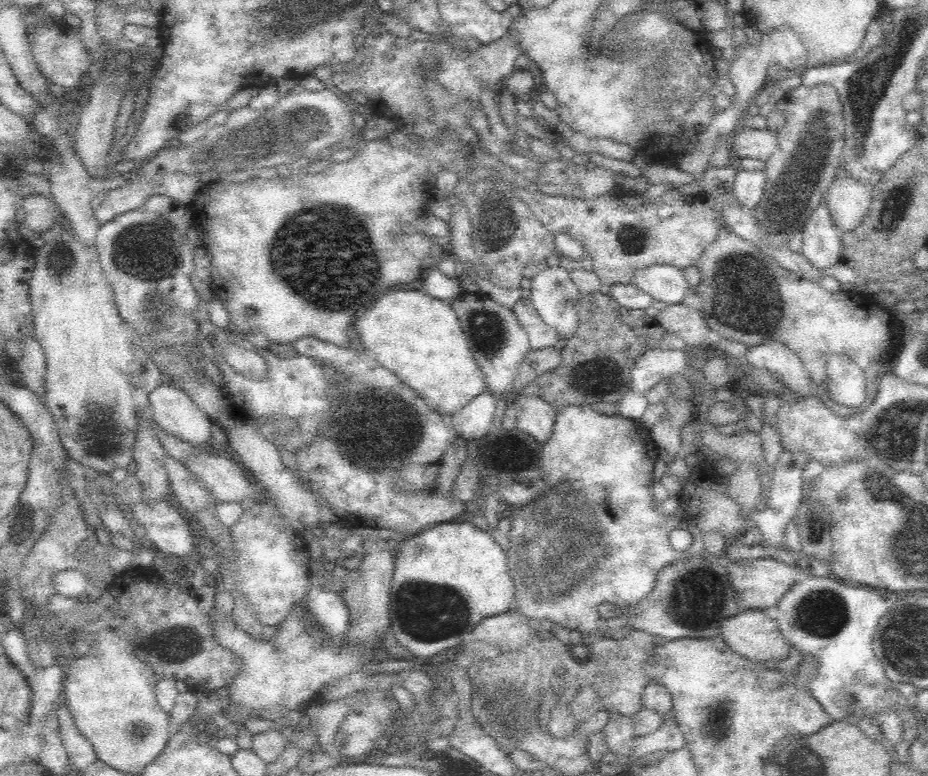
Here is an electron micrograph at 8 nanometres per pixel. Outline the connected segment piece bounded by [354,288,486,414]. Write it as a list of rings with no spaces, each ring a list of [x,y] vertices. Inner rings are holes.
[[[420,288],[388,290],[358,318],[354,330],[360,334],[364,348],[374,350],[384,368],[412,386],[440,414],[456,414],[478,394],[486,392],[486,378],[450,302],[430,298]]]

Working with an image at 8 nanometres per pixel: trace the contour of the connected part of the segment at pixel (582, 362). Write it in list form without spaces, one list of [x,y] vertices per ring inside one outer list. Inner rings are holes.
[[[600,290],[594,294],[580,294],[578,320],[578,330],[560,350],[558,366],[540,374],[540,378],[524,386],[522,392],[536,394],[558,410],[566,404],[618,404],[630,392],[630,370],[636,360],[648,350],[656,350],[666,330],[656,318],[650,318],[646,310],[626,310],[618,306],[610,294],[602,294]]]

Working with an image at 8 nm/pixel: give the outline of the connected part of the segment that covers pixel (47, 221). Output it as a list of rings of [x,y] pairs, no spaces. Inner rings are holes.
[[[26,196],[22,202],[26,210],[26,228],[34,230],[36,234],[44,234],[54,228],[54,224],[64,224],[64,214],[56,210],[54,200],[46,196]]]

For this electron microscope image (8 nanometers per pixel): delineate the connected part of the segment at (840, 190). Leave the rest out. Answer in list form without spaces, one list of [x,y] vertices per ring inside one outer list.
[[[840,170],[836,182],[832,182],[828,198],[832,224],[838,230],[840,238],[856,230],[864,222],[862,218],[868,216],[866,212],[870,210],[868,208],[870,200],[872,200],[872,188]]]

